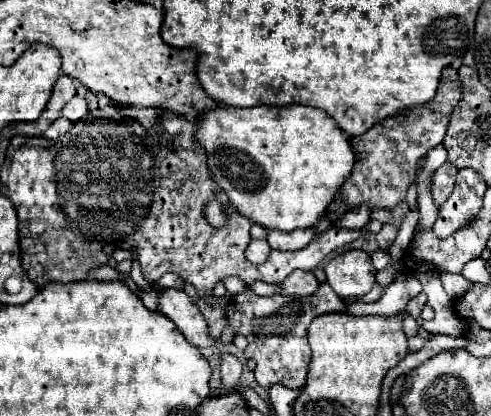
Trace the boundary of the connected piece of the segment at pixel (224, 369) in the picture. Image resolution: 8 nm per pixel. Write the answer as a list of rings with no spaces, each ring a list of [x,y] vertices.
[[[229,355],[231,361],[225,357],[223,363],[221,363],[221,377],[223,377],[223,383],[221,383],[221,391],[223,393],[231,393],[241,377],[241,363],[237,357]]]

